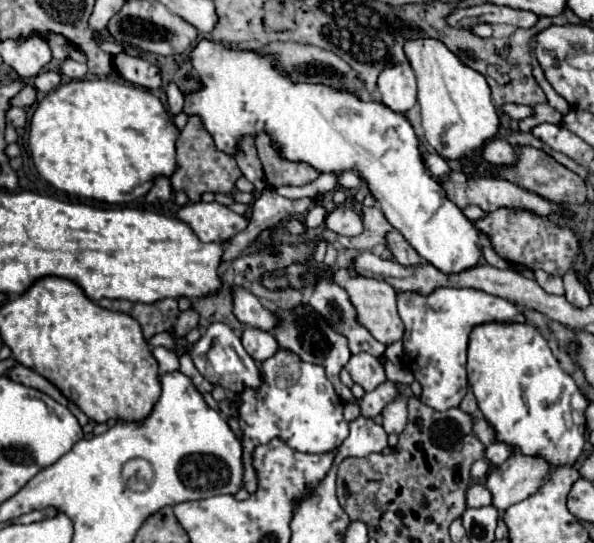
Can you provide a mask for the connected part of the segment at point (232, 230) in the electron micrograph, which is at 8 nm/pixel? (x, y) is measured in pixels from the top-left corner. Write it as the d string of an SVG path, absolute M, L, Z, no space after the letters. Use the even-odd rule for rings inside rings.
M190 203L178 211L178 219L188 223L202 241L226 241L246 229L248 219L230 211L222 203Z

